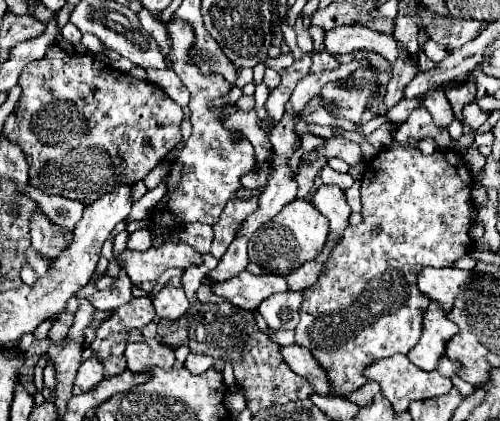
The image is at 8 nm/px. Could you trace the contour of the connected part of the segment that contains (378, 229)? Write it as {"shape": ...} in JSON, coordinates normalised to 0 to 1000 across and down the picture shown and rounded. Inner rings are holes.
{"shape":[[[784,340],[780,354],[760,359],[724,406],[724,530],[712,539],[692,539],[684,568],[676,572],[676,582],[668,587],[668,596],[660,601],[660,610],[648,625],[648,639],[632,667],[632,677],[624,677],[620,686],[608,691],[608,715],[600,729],[600,767],[592,777],[592,815],[604,824],[616,824],[620,838],[628,843],[628,853],[640,862],[644,876],[652,876],[652,891],[660,900],[660,919],[664,919],[664,938],[672,943],[696,943],[704,929],[720,924],[732,910],[732,895],[724,891],[724,881],[752,853],[768,853],[768,848],[784,848],[792,838],[808,838],[820,834],[828,824],[828,815],[836,815],[840,791],[844,791],[844,748],[860,720],[856,705],[848,705],[836,682],[832,682],[832,653],[844,634],[900,634],[912,615],[928,610],[948,572],[936,558],[944,520],[940,520],[940,501],[944,501],[944,473],[940,473],[940,444],[944,444],[944,420],[936,411],[936,401],[928,397],[928,382],[920,368],[904,363],[904,359],[872,359],[864,368],[844,368],[832,349],[824,344],[796,344]]]}

